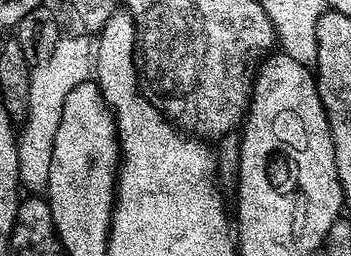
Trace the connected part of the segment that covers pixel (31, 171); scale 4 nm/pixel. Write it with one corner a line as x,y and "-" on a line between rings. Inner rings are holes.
57,50
45,64
39,65
31,73
28,86
28,107
26,109
26,121
28,129
19,133
16,145
16,154
19,160
18,180
21,185
28,188
43,189
48,182
50,174
50,158
54,146
54,129
60,121
60,106
70,94
72,88
85,83
89,79
88,64
79,60
72,52

